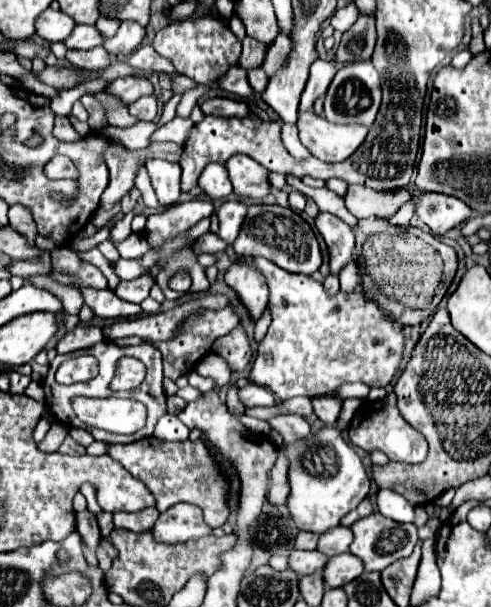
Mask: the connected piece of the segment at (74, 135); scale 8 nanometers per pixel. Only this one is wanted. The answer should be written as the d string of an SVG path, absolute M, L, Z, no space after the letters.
M56 116L56 124L54 124L52 134L54 134L58 140L64 140L64 142L82 140L82 136L72 128L72 124L68 122L66 116Z

